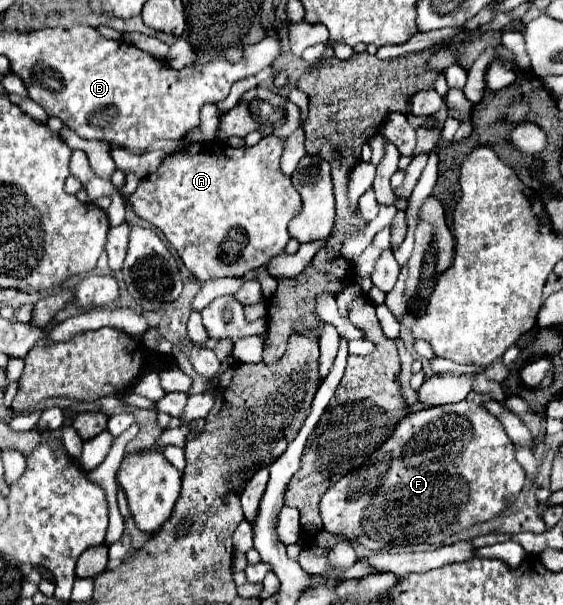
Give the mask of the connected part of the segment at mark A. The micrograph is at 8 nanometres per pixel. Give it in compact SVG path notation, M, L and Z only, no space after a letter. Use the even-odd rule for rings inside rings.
M264 136L250 148L232 148L216 140L192 142L172 156L166 156L156 172L142 178L136 192L128 196L128 204L134 214L164 232L186 268L200 282L224 276L244 276L250 270L266 266L274 256L284 252L290 240L288 222L302 210L302 200L292 186L292 178L280 168L282 152L284 140L276 136Z

